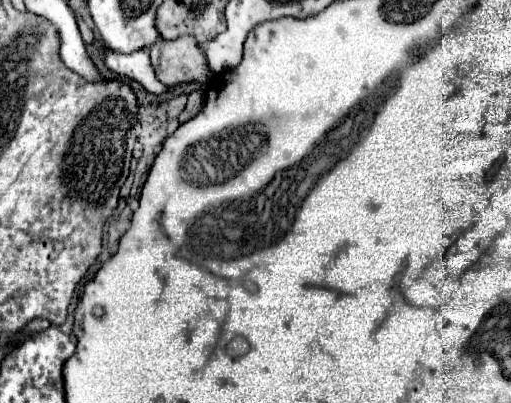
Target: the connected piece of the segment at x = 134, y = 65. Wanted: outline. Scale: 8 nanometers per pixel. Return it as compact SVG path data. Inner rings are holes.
M145 49L129 53L129 55L121 55L115 51L109 53L107 55L107 69L117 75L125 75L125 77L139 81L153 95L162 95L168 90L168 87L157 81L155 71L151 69L149 53Z

